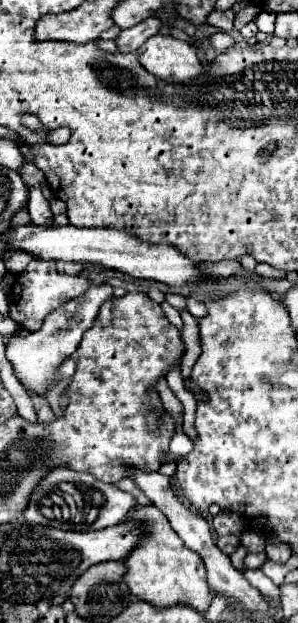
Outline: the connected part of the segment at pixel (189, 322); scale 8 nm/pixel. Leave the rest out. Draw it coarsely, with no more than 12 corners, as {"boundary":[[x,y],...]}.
{"boundary":[[180,311],[185,346],[180,368],[183,380],[190,378],[201,354],[196,318]]}

